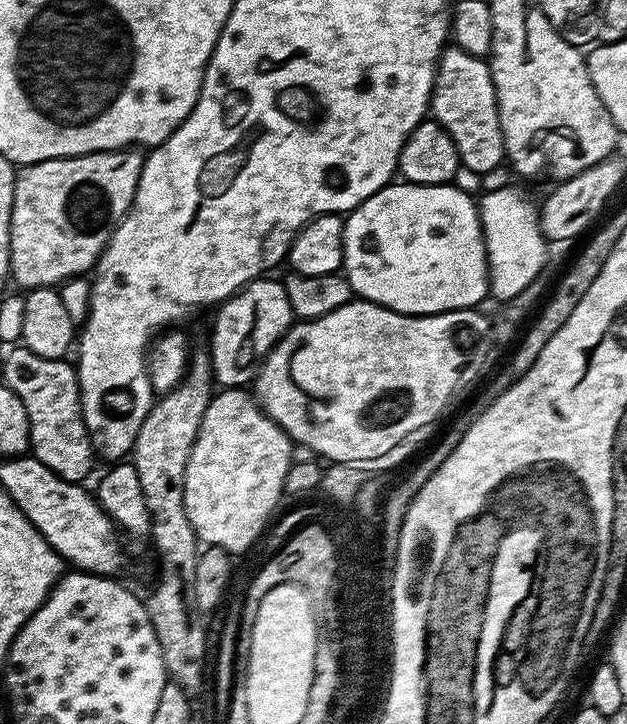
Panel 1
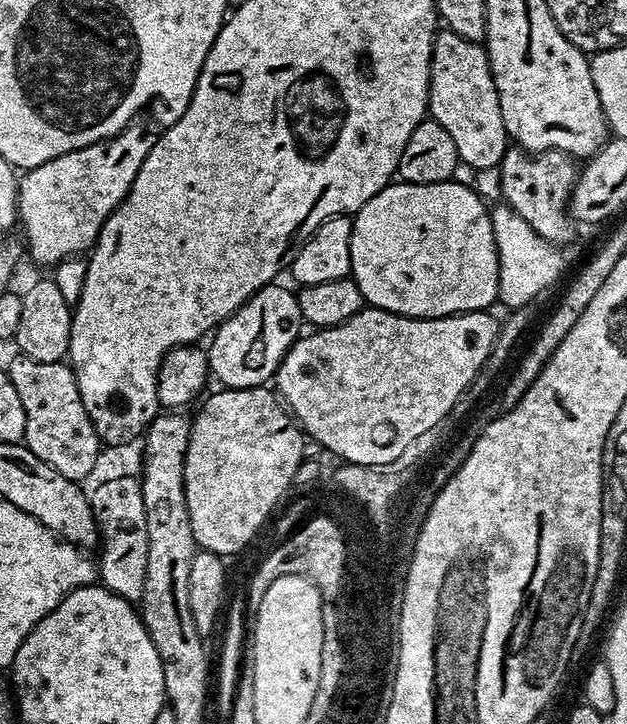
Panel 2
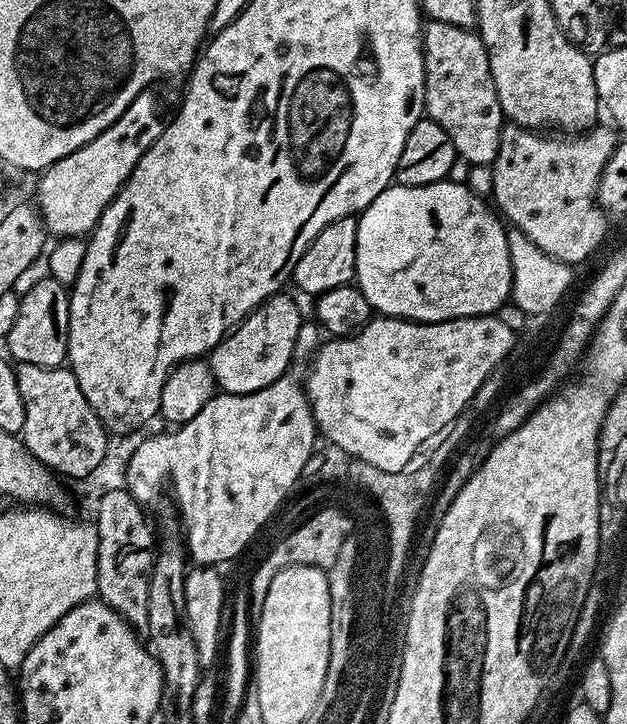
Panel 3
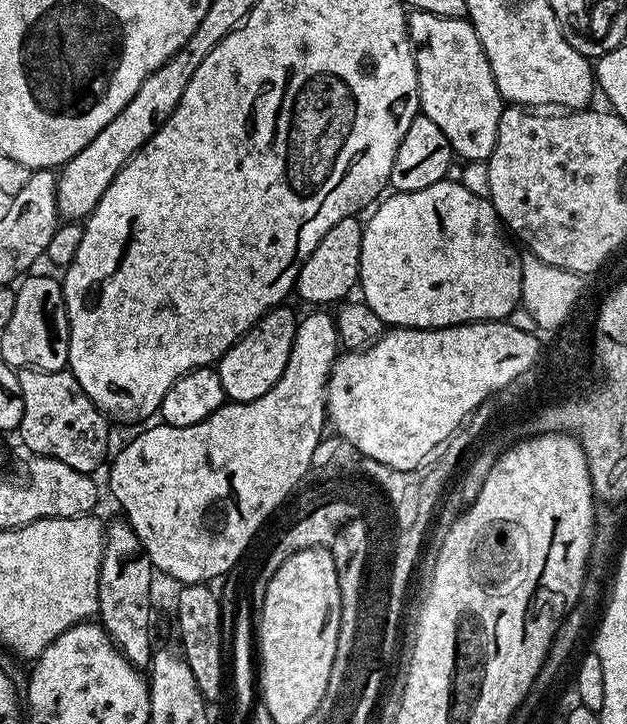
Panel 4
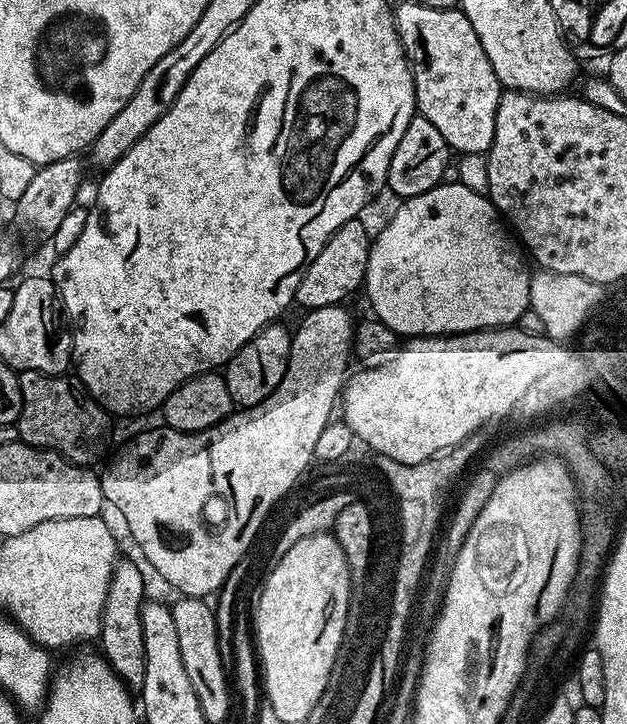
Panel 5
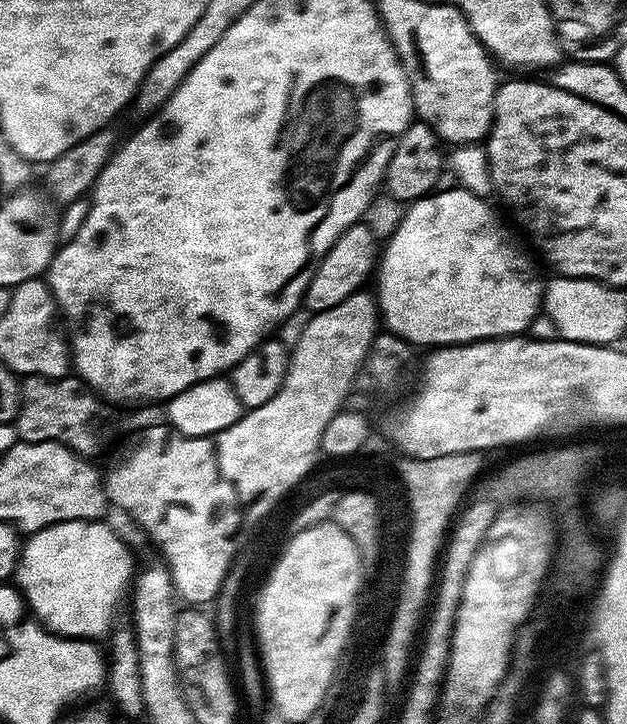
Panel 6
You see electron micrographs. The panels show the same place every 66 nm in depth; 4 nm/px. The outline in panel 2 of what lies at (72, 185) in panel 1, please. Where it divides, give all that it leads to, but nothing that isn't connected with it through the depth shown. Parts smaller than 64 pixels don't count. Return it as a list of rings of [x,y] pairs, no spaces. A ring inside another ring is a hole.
[[[140,123],[127,124],[117,136],[111,136],[109,140],[99,140],[85,148],[75,148],[42,166],[27,169],[19,177],[18,224],[21,229],[24,227],[22,240],[26,245],[27,255],[29,252],[40,264],[55,266],[61,260],[79,256],[91,249],[100,237],[106,218],[110,218],[112,211],[126,198],[142,162],[146,162],[146,154],[150,154],[156,141],[154,132]]]

